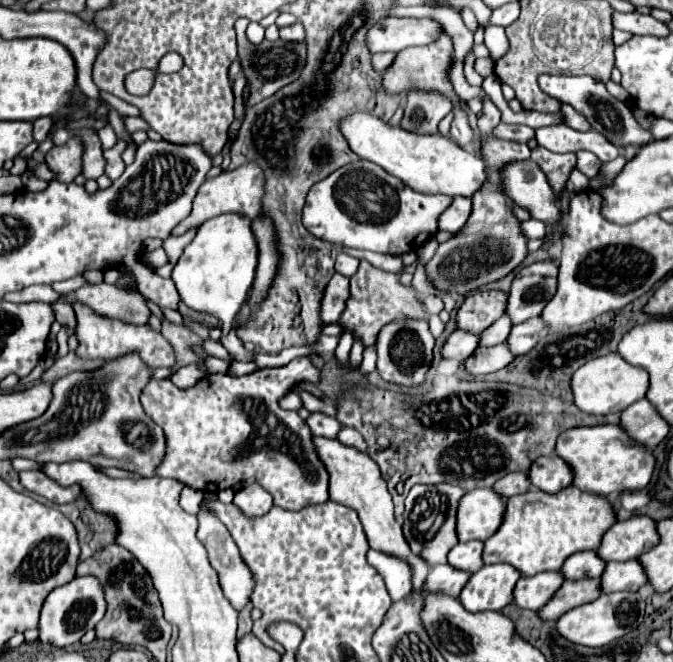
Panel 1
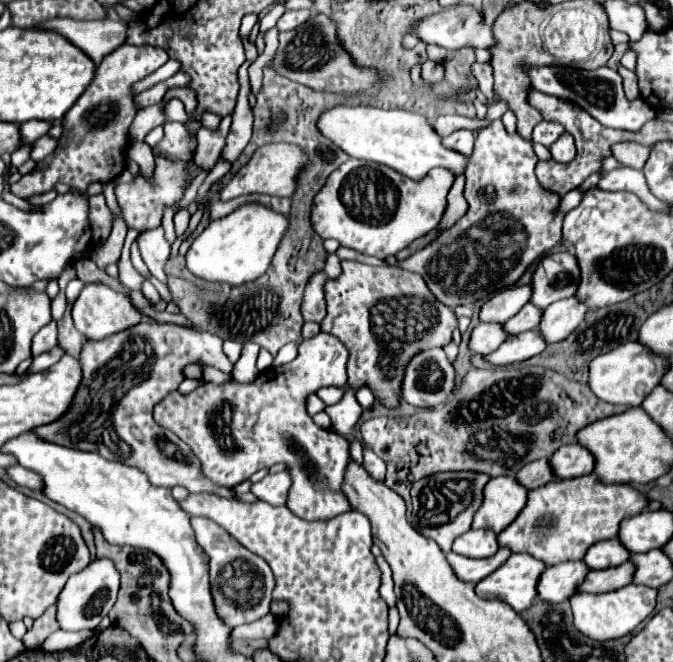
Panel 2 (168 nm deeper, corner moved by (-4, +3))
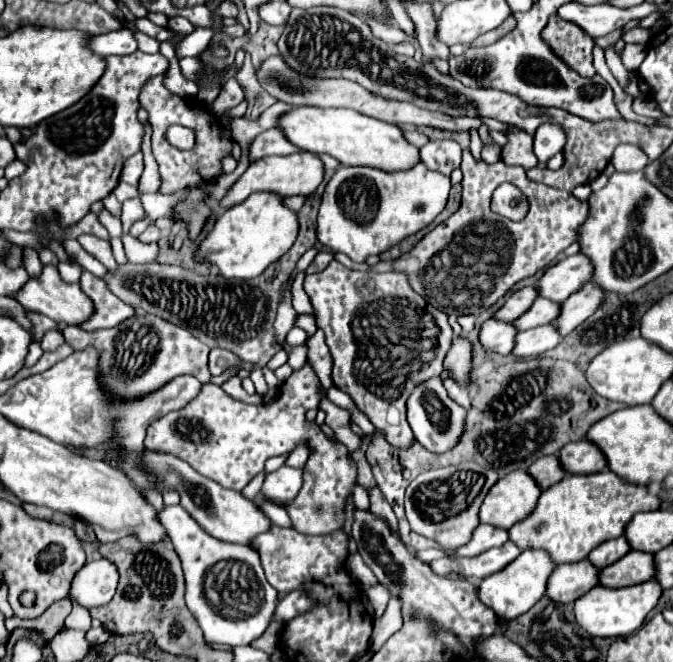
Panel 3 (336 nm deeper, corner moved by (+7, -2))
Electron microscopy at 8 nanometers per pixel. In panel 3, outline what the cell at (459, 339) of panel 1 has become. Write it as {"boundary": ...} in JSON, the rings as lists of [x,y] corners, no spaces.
{"boundary":[[[489,318],[479,332],[485,350],[497,354],[509,354],[513,350],[515,336],[517,336],[517,328],[511,322],[503,322],[497,318]]]}

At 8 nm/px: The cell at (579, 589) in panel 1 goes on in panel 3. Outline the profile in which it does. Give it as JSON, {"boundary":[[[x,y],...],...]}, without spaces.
{"boundary":[[[631,550],[627,556],[617,560],[615,564],[607,566],[601,572],[601,586],[611,588],[623,588],[647,582],[655,576],[655,564],[653,554]]]}

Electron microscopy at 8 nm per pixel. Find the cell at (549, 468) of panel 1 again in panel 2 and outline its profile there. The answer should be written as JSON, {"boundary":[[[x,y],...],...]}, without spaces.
{"boundary":[[[572,443],[560,447],[560,451],[550,457],[550,467],[558,479],[574,479],[592,473],[594,459],[588,449],[580,447],[578,443]]]}

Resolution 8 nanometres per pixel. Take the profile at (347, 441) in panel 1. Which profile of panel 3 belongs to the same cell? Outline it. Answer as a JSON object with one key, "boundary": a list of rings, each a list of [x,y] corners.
{"boundary":[[[373,488],[371,494],[369,494],[369,498],[371,498],[371,512],[373,512],[377,518],[381,518],[381,520],[389,526],[389,530],[397,536],[397,518],[393,516],[391,506],[383,500],[381,492],[379,492],[377,488]]]}

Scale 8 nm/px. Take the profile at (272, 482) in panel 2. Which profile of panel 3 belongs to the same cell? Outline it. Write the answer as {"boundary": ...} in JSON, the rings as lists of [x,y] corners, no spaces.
{"boundary":[[[281,466],[279,470],[267,474],[267,480],[263,484],[263,494],[277,504],[291,502],[297,492],[301,490],[303,484],[303,472],[301,468],[291,468],[291,466]]]}

